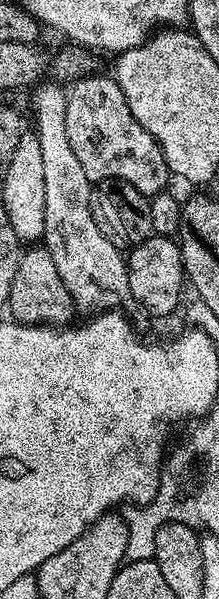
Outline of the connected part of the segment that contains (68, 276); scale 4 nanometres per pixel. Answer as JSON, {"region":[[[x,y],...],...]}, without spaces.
{"region":[[[42,83],[33,90],[33,132],[40,139],[44,154],[44,248],[52,255],[68,295],[79,310],[130,311],[135,308],[134,296],[128,287],[128,271],[123,250],[108,240],[92,219],[92,183],[84,175],[84,166],[72,151],[68,140],[68,93],[61,84]]]}

